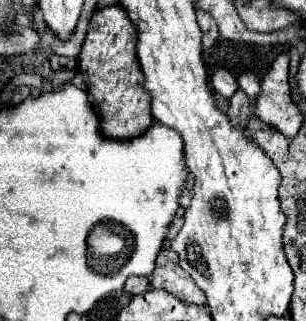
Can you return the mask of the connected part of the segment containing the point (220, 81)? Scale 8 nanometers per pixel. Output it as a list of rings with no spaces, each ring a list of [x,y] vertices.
[[[219,68],[213,72],[213,78],[211,78],[211,84],[213,84],[213,90],[217,94],[221,94],[223,98],[231,98],[237,90],[237,80],[225,70],[225,68]]]

